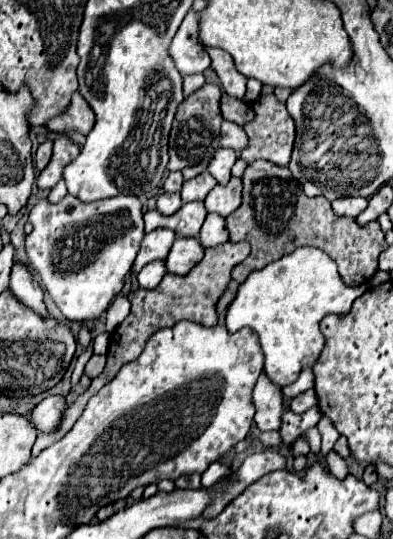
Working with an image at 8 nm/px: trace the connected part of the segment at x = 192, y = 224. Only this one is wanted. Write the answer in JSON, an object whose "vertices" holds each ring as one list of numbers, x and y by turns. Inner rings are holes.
{"vertices":[[203,202,183,204,181,210,177,210,171,216,163,216,163,214,157,214,157,210,151,210,151,212,145,212,145,232,151,232,155,228,169,228,177,237,196,237,205,216,207,216,207,210]]}

